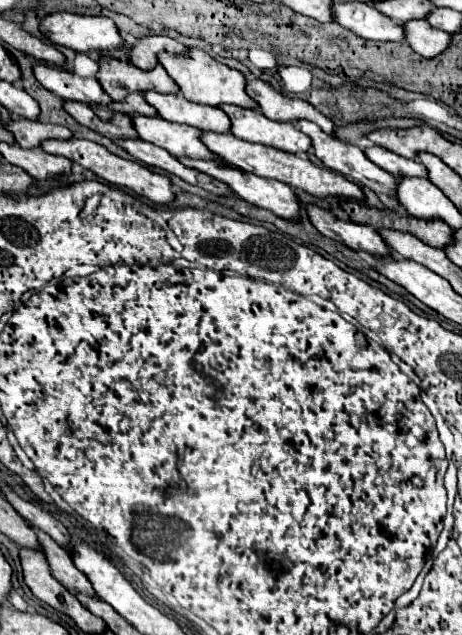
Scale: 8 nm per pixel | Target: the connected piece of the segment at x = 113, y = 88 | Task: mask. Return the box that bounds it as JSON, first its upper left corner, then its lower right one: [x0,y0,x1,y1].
[96,56,180,100]

